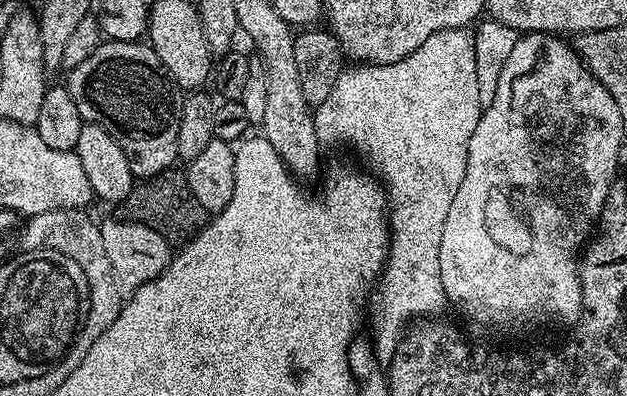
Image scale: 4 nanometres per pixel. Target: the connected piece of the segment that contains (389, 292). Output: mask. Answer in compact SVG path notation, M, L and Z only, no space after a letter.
M470 28L437 31L437 35L429 35L429 39L425 39L425 43L421 43L421 47L417 47L417 51L405 55L405 59L401 59L397 63L389 63L388 65L355 63L350 67L344 67L337 83L333 83L333 91L329 91L325 103L314 106L313 109L315 130L320 142L327 144L328 141L331 145L339 145L344 141L345 144L352 145L359 152L360 159L364 161L362 164L378 178L383 188L387 190L391 248L387 250L387 264L384 265L383 272L380 273L379 280L374 286L373 304L369 309L369 321L371 317L371 325L375 328L375 341L373 340L375 357L378 359L380 366L383 367L390 366L399 345L403 341L403 334L407 332L412 323L418 322L420 319L431 319L442 314L439 312L442 311L443 305L445 306L443 288L441 287L441 231L445 231L445 219L449 216L449 207L453 207L453 195L457 195L457 187L461 187L461 179L465 179L467 174L469 139L473 139L473 131L477 127L484 110L477 87L474 37L475 34Z

